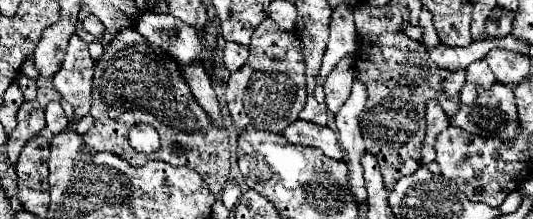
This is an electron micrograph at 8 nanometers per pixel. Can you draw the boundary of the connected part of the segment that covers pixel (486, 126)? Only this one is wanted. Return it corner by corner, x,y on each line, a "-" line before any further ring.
493,83
491,89
477,87
475,103
461,105
459,111
449,117
449,123
481,137
513,139
517,131
513,91
501,83

